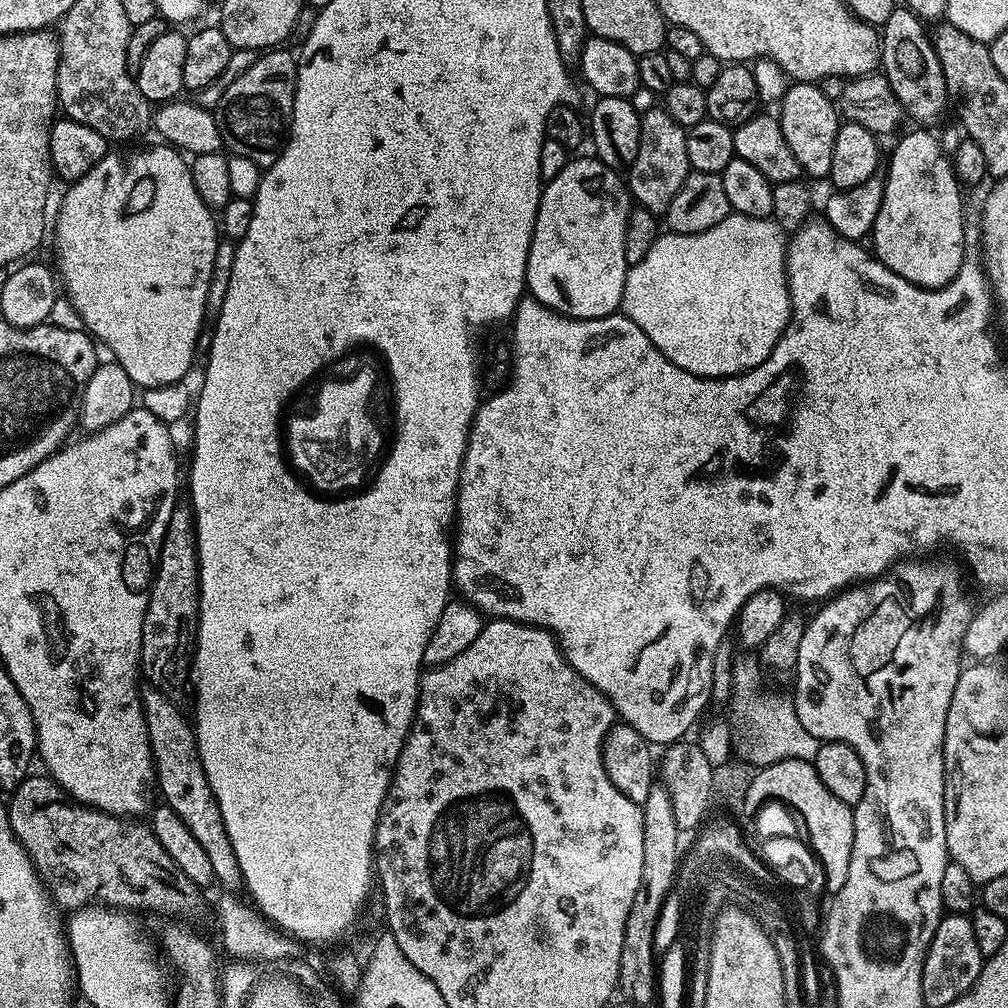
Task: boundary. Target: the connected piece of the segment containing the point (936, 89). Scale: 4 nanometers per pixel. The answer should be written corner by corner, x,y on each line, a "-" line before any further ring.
907,6
893,7
890,18
879,29
880,64
882,74
890,82
890,90
898,98
905,113
916,120
932,120
949,103
946,78
942,74
942,66
938,62
936,45
924,33
925,25
919,16

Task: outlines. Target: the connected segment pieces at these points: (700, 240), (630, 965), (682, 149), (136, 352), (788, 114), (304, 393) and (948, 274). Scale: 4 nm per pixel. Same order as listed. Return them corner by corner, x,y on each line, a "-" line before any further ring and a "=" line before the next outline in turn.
732,212
726,218
722,218
722,222
718,222
718,226
710,226
710,230
702,230
698,234
665,231
657,236
654,246
650,246
646,258
642,258
642,262
629,267
620,308
623,315
629,316
638,326
638,330
642,330
642,334
646,334
646,338
650,338
650,342
654,342
656,349
670,362
674,362
674,366
682,366
682,370
695,376
711,376
713,378
741,376
742,373
749,372
751,368
756,368
762,362
766,362
766,358
774,350
776,343
784,336
788,320
792,316
792,303
788,293
788,241
789,237
774,219
750,218
743,216
741,212
=
653,782
650,786
650,795
646,797
646,802
640,805
642,810
642,882
638,886
638,894
634,894
634,902
630,902
630,914
626,914
626,926
624,927
624,933
622,934
622,952
621,952
621,962
620,962
620,978
618,981
619,987
624,988
624,992
633,1000
636,1004
648,1004
653,1003
654,997
658,992
658,952
655,952
652,947
655,946
656,940
658,940
657,925
660,923
660,912
663,910
665,896
673,890
676,882
677,868
680,865
682,857
682,848
680,850
680,839
682,839
682,833
678,822
674,822
674,802
670,802
670,794
666,786
662,782
=
656,106
640,117
642,138
638,158
634,158
632,167
627,169
626,183
629,193
639,207
657,214
667,213
670,202
674,202
674,194
682,190
682,182
686,182
689,174
686,158
687,131
679,128
665,112
663,107
=
144,148
141,152
132,152
123,156
116,150
110,150
81,180
73,180
67,185
68,193
64,196
64,205
60,208
60,225
56,228
56,244
60,247
59,275
62,284
68,287
67,299
82,314
85,329
101,345
112,351
111,359
130,374
133,385
141,389
157,388
167,384
178,384
185,379
184,375
192,368
192,359
196,356
196,343
200,340
200,331
204,328
204,315
209,315
207,295
210,291
211,276
214,274
215,250
218,241
218,220
213,209
198,198
198,190
194,190
194,178
189,161
176,148
=
796,82
785,90
783,99
779,101
778,119
782,126
782,134
786,134
786,143
794,158
798,158
801,173
807,176
827,177
830,170
830,157
834,155
834,138
838,138
838,130
842,123
841,113
837,105
812,82
=
356,340
356,344
348,344
344,352
336,352
336,356
328,356
320,368
312,368
288,396
284,396
284,404
280,404
280,412
276,412
276,448
280,448
280,464
284,464
284,472
288,472
288,480
308,496
308,500
316,500
316,504
348,504
348,500
364,500
376,484
380,484
380,472
388,468
388,460
392,460
392,452
396,452
396,440
400,440
400,396
396,396
396,376
392,376
392,360
388,360
388,352
376,344
376,340
=
908,132
893,146
892,157
890,157
889,160
887,157
886,160
886,172
887,168
888,177
884,176
882,180
884,183
884,193
882,194
881,209
878,210
877,218
874,219
870,233
870,241
872,240
872,244
870,243
871,251
874,253
876,259
881,260
890,270
894,270
894,274
906,278
906,282
916,284
919,288
927,289
946,286
958,274
958,270
964,261
964,249
966,247
966,241
964,241
964,233
966,233
964,224
966,201
960,197
962,185
960,181
956,179
956,171
952,169
949,153
940,147
940,141
935,135
931,136
928,132

